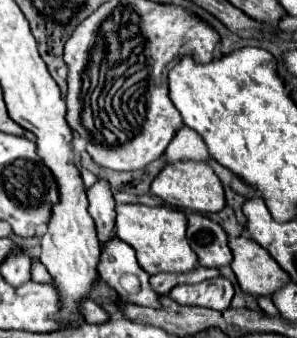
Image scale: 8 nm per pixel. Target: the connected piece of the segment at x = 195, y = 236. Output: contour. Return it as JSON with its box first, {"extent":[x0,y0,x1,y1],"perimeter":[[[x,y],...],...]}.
{"extent":[187,212,233,268],"perimeter":[[[199,212],[189,214],[187,240],[199,258],[199,266],[221,268],[233,260],[225,230]]]}

